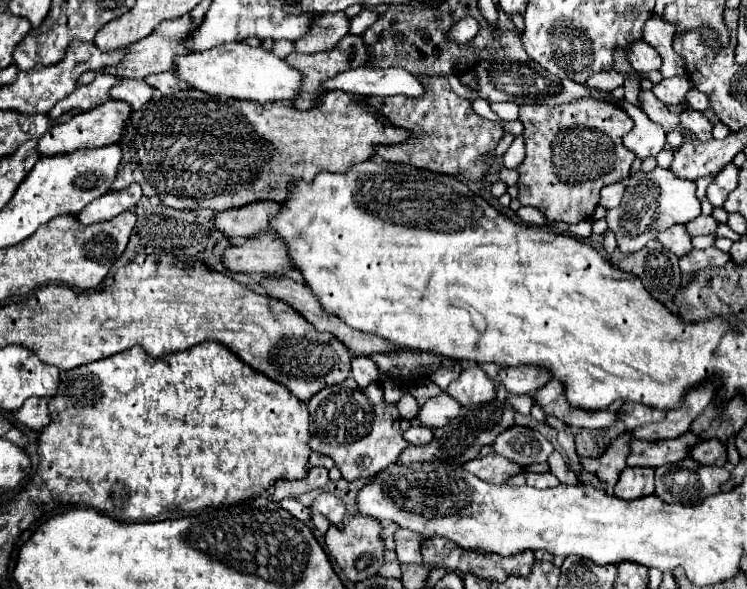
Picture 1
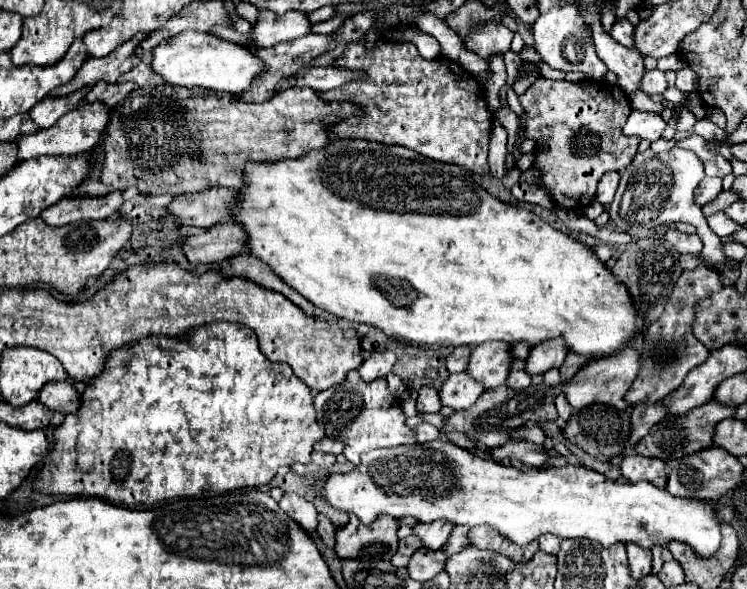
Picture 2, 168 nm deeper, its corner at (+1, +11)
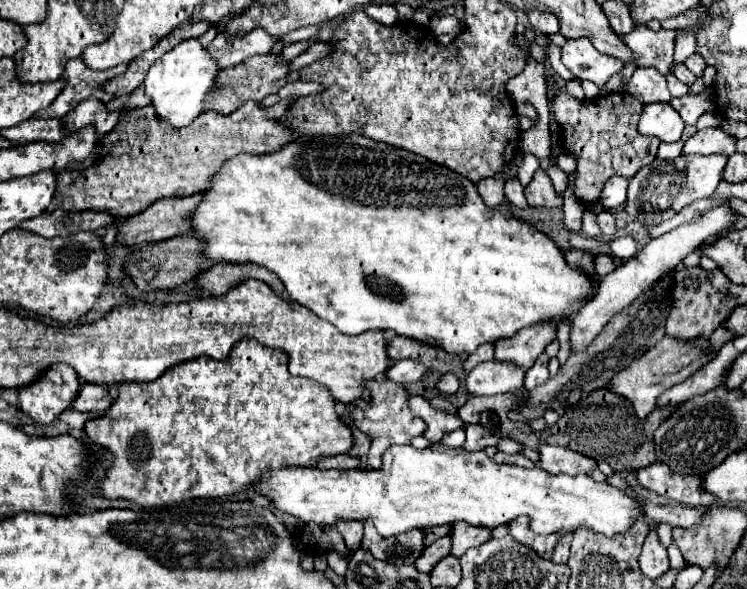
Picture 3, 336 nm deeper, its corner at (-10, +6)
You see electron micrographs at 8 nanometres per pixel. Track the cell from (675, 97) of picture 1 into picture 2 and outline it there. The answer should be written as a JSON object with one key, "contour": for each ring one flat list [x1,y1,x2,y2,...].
{"contour":[[645,70,639,84,641,92,645,92,647,96,653,96,653,94,663,94,665,88,667,88,667,80,661,70]]}

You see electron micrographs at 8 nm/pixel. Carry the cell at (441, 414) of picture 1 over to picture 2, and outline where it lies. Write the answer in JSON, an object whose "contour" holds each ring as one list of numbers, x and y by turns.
{"contour":[[461,372,461,374,451,374,445,380,445,384,439,392,439,398,441,398,443,406,449,406,453,410,465,410,483,392,485,392,485,386,481,382,471,378,467,372]]}

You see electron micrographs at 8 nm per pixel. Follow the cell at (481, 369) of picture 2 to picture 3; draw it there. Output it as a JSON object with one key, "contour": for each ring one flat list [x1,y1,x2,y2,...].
{"contour":[[540,323,516,333,516,337,496,341,494,359,514,363,518,369,530,369,544,347,556,337,556,323]]}

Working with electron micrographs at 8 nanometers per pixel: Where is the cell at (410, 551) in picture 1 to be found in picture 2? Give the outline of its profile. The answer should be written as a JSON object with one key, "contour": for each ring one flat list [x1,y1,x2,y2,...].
{"contour":[[435,520,435,522,429,522,429,524,423,524,423,522,417,524,415,532,427,548,441,550,441,548,445,548,453,528,455,528,455,524,449,522,449,520]]}

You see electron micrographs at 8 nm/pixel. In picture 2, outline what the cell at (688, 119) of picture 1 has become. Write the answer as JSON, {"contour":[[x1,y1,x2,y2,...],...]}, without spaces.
{"contour":[[703,118,703,120,697,120,697,124,693,126,693,134,699,134,703,136,707,142,713,142,713,140,719,140,719,142,725,142,727,140,727,134,725,130,717,128,709,118]]}

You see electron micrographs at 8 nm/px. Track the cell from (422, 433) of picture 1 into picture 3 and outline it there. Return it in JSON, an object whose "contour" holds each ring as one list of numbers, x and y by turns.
{"contour":[[456,429,456,431,448,433,448,435,444,435,440,439,440,443,448,445,448,447,460,447,464,443,464,429]]}

